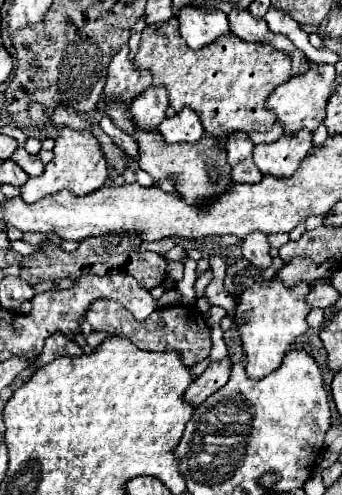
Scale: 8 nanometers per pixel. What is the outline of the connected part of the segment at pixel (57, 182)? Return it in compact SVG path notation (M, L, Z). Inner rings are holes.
M62 128L54 146L54 160L46 164L46 170L38 178L30 178L22 188L20 196L24 202L36 202L46 194L56 194L60 190L70 190L76 196L84 196L104 186L108 178L108 166L104 154L100 152L98 140L90 132L76 132L70 128Z

